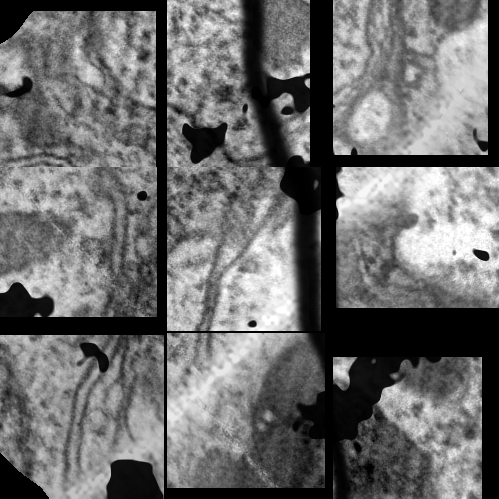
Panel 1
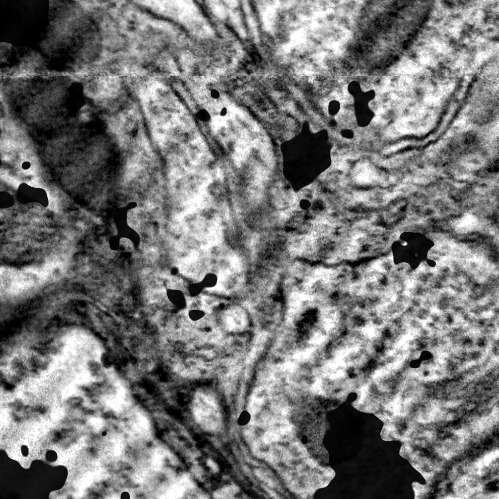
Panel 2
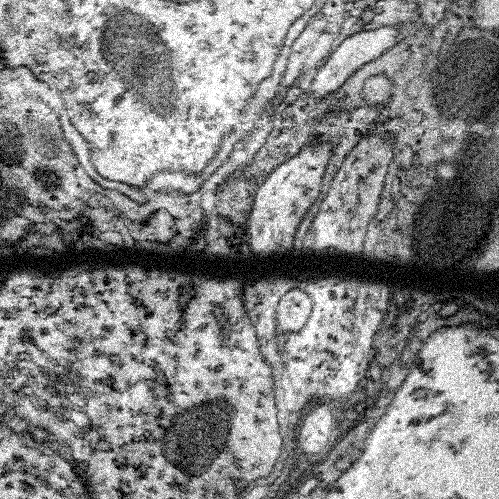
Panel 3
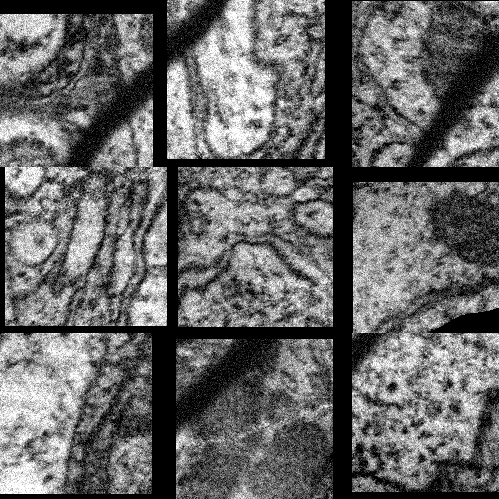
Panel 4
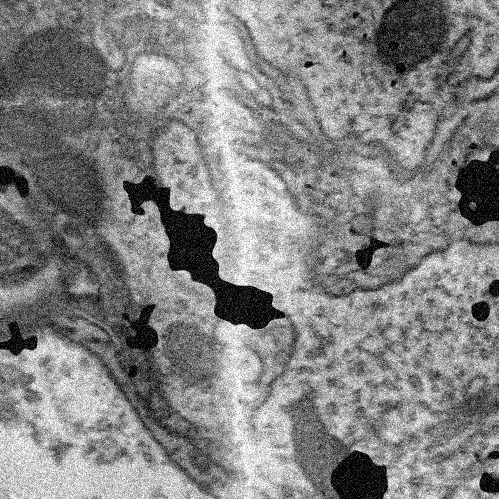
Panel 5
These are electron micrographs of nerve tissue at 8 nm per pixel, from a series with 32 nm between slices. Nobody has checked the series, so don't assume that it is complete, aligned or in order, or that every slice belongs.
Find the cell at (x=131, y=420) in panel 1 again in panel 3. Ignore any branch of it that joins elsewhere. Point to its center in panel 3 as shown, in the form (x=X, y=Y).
(x=363, y=48)

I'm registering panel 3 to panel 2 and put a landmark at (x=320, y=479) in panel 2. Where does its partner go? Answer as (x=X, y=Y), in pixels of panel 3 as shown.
(x=199, y=491)

